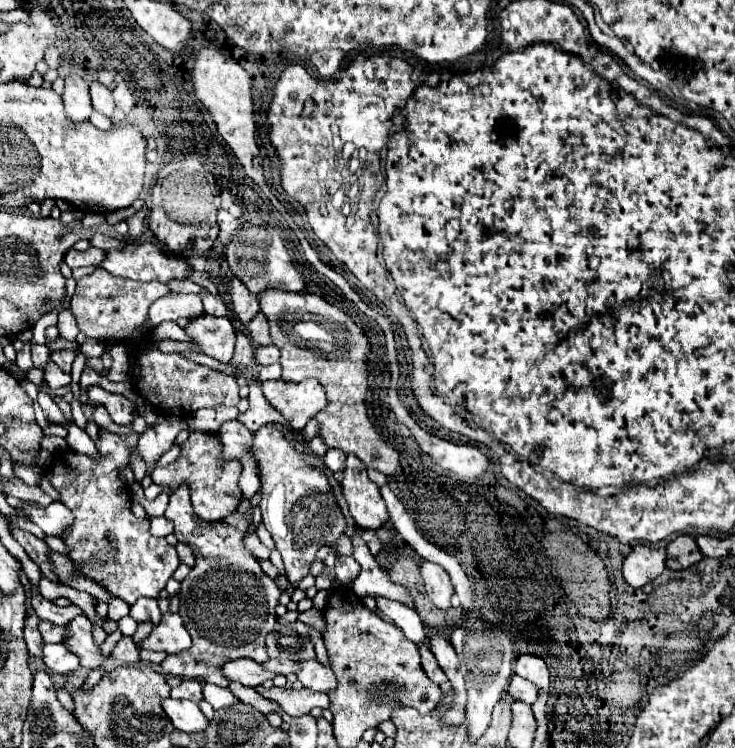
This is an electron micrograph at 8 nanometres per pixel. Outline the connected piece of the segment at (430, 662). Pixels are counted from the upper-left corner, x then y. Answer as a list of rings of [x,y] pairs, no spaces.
[[[428,639],[424,643],[418,643],[418,651],[420,651],[420,657],[422,657],[422,669],[424,673],[434,681],[434,683],[444,683],[446,681],[446,675],[444,671],[438,667],[438,661],[436,657],[432,655],[432,651],[428,649]]]

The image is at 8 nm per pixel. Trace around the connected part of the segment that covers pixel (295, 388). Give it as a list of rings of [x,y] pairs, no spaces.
[[[278,379],[261,383],[261,388],[270,405],[284,415],[294,431],[300,431],[322,407],[326,407],[324,387],[316,379],[304,379],[300,383]]]

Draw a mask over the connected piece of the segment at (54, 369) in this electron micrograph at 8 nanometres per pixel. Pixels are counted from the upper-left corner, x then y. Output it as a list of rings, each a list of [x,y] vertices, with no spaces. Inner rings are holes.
[[[48,361],[44,370],[44,379],[51,388],[68,386],[72,382],[71,375],[64,373],[55,363]]]

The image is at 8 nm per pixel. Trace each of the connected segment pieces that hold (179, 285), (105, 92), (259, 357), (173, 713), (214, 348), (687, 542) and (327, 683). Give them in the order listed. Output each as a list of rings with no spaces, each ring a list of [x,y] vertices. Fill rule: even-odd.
[[[174,279],[174,281],[168,281],[166,285],[168,285],[168,291],[172,295],[180,295],[180,293],[198,293],[200,295],[200,293],[206,291],[202,285],[196,285],[188,279]]]
[[[92,81],[92,85],[90,85],[90,95],[92,95],[92,107],[94,107],[98,113],[102,113],[102,115],[106,115],[106,117],[112,119],[114,101],[112,101],[110,89],[104,87],[104,85],[100,85],[100,83],[96,83],[96,81]]]
[[[266,345],[266,347],[256,347],[254,351],[254,359],[258,365],[272,365],[272,363],[278,363],[278,357],[280,357],[280,351],[276,345]]]
[[[164,699],[162,701],[162,709],[168,715],[170,723],[178,729],[178,731],[202,731],[206,729],[206,715],[198,709],[198,705],[194,701],[176,701],[176,699]]]
[[[204,313],[192,319],[184,331],[196,345],[200,345],[200,353],[220,363],[228,363],[232,359],[236,333],[228,317],[212,317]]]
[[[678,535],[666,547],[666,567],[672,571],[688,569],[690,565],[698,563],[702,555],[698,555],[698,545],[692,535]]]
[[[316,659],[312,661],[302,661],[302,671],[298,673],[298,681],[306,687],[306,689],[314,689],[314,691],[334,691],[334,687],[338,685],[332,669],[320,665]]]

